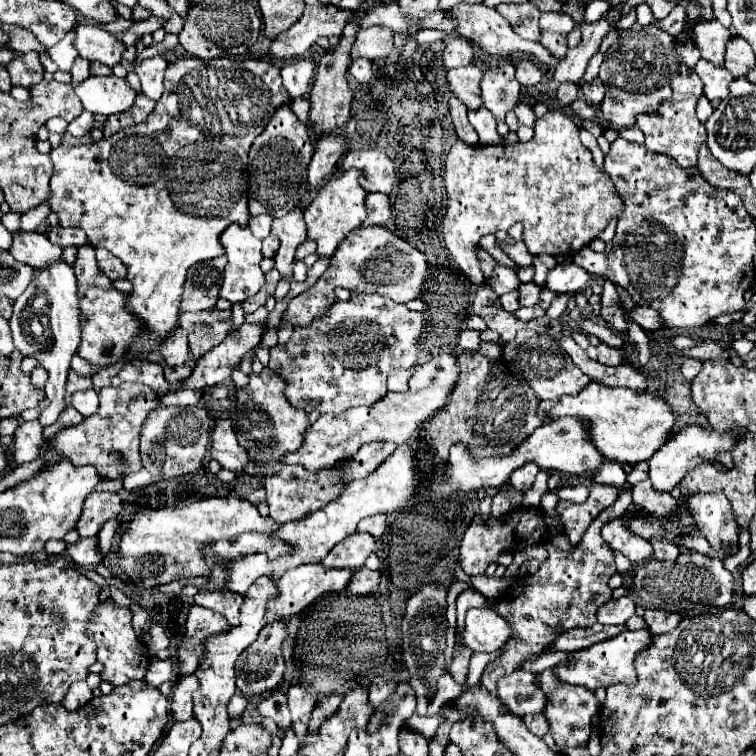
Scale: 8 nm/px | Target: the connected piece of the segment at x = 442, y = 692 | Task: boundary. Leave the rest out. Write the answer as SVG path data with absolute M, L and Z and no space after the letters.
M442 674L442 676L438 678L438 690L436 690L436 694L434 694L434 698L432 698L430 706L428 706L428 716L436 714L442 704L446 704L448 700L456 698L456 696L463 691L464 687L460 688L450 674Z

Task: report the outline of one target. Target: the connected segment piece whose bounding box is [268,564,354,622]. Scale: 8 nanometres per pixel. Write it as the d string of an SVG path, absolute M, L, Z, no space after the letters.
M304 564L294 570L288 570L282 578L278 578L278 598L268 604L268 620L274 618L286 618L288 614L302 612L318 594L324 592L342 592L350 584L350 578L354 576L354 570L338 570L338 568L326 568L322 564Z

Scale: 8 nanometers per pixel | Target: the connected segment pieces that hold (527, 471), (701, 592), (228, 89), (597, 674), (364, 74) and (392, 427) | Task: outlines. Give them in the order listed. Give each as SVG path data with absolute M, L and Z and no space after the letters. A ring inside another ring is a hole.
M530 462L530 464L522 466L522 470L514 470L514 474L510 476L510 486L516 488L518 492L526 492L532 486L536 474L538 474L538 466L534 466Z
M696 550L680 552L674 562L660 562L652 558L652 562L644 562L634 568L632 574L634 592L642 600L644 606L684 612L694 610L696 606L716 606L726 608L732 602L734 580L732 574L724 568L720 558L708 558L698 554Z
M184 58L184 60L172 62L166 68L164 94L156 102L156 108L152 110L152 114L146 118L144 124L138 124L138 126L130 126L126 130L120 130L112 138L102 138L100 142L96 142L90 134L86 134L82 138L72 138L72 136L64 134L62 144L58 148L50 150L50 158L52 158L52 164L54 164L54 174L50 178L50 206L58 214L60 226L84 230L86 236L88 236L88 240L94 246L102 246L102 248L110 250L128 268L126 280L130 280L134 288L128 294L124 306L126 306L126 310L130 314L134 314L142 322L144 332L140 334L138 342L134 342L126 350L124 362L130 362L130 360L146 360L150 352L160 352L160 348L164 346L164 342L180 326L178 324L180 294L182 294L182 284L184 284L184 278L186 278L188 268L192 264L196 264L196 262L210 260L210 258L216 258L216 256L222 256L224 254L224 248L222 248L222 244L218 240L220 234L224 232L224 228L228 228L234 222L248 224L248 220L250 220L250 210L248 210L248 182L246 182L248 150L250 150L254 138L266 128L268 120L272 118L274 110L280 104L290 104L290 96L286 94L286 90L282 86L280 68L274 62L268 62L268 60L232 60L232 58L214 58L210 62L202 62L198 58Z
M644 628L644 630L636 630L636 632L622 632L616 638L598 642L586 650L578 650L572 654L542 654L536 662L524 662L524 666L520 666L522 670L528 672L542 672L546 668L556 666L558 670L558 678L562 682L568 684L578 684L578 686L586 686L590 690L598 690L598 688L608 688L612 684L634 684L636 682L636 670L634 670L634 658L638 656L638 652L646 650L646 646L650 646L652 642L652 634ZM568 656L568 662L564 662L564 658Z
M358 58L350 64L350 74L358 80L358 82L370 82L374 72L372 72L372 62L366 60L366 58Z
M440 354L424 364L418 364L414 366L414 372L412 372L410 392L404 392L404 394L388 392L382 400L378 400L368 408L366 406L352 408L338 416L322 414L314 424L310 424L310 430L306 430L302 446L294 454L286 454L286 458L282 458L282 464L302 464L306 470L318 472L322 468L334 466L334 462L344 460L350 454L356 454L358 448L368 442L384 440L384 442L404 444L410 440L414 432L418 432L418 428L432 414L436 414L438 408L442 408L448 402L448 394L452 392L456 378L458 378L458 368L454 364L452 354Z

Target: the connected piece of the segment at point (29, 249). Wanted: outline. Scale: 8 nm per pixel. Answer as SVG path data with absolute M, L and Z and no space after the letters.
M18 230L16 234L12 234L12 246L8 248L8 252L18 260L24 262L32 268L44 268L48 264L48 260L56 260L62 254L60 246L54 246L44 234L40 232L26 232L26 230Z

